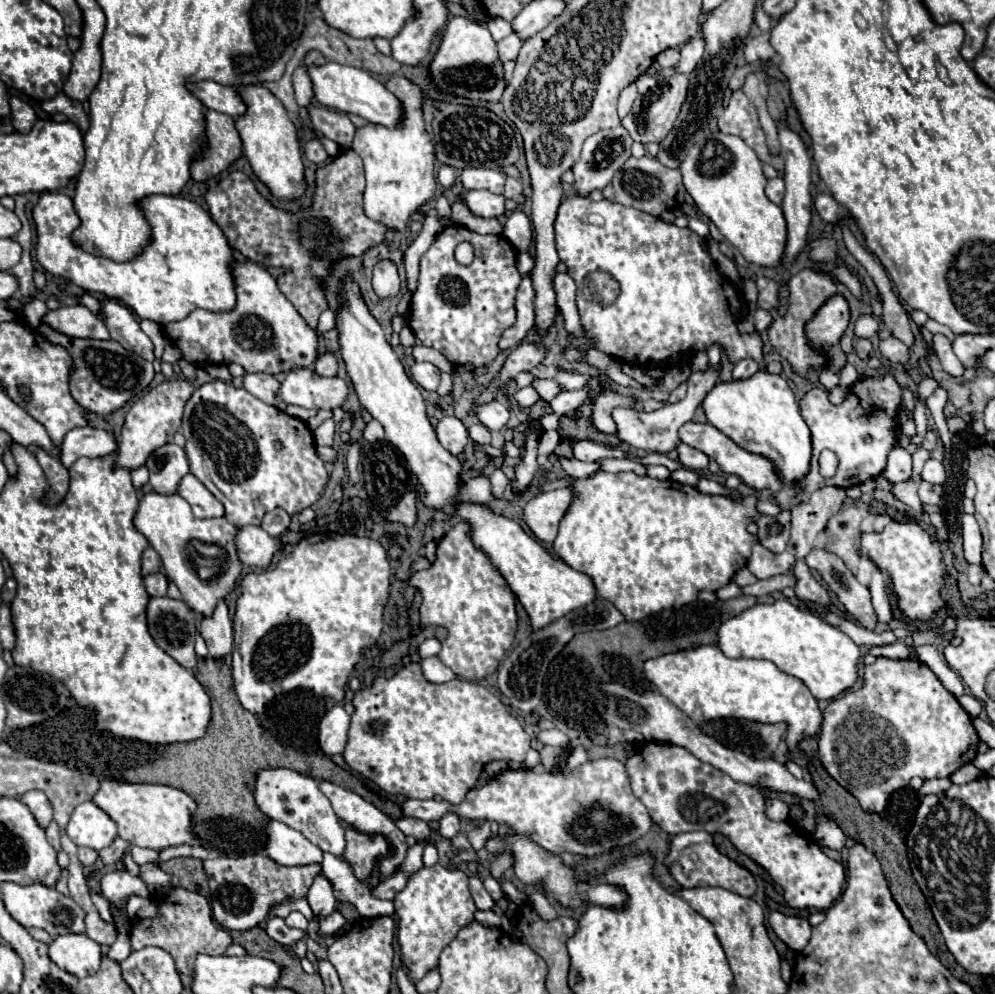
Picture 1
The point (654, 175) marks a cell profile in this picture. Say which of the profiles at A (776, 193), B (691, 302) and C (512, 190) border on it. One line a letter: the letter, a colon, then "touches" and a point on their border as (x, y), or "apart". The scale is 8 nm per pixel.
A: apart
B: touches (631, 206)
C: apart

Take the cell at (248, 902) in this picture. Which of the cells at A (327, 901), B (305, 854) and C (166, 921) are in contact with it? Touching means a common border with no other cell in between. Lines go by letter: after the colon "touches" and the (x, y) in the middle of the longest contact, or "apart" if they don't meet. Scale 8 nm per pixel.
A: touches (311, 884)
B: touches (287, 865)
C: touches (214, 918)

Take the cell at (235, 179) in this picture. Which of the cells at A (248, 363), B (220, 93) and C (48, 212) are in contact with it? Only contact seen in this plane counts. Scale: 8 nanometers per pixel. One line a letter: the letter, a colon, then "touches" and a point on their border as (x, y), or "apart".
A: touches (294, 306)
B: apart
C: touches (220, 227)

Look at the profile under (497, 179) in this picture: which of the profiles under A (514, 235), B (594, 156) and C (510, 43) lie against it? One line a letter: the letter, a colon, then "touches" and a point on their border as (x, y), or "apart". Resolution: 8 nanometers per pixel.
A: apart
B: apart
C: apart

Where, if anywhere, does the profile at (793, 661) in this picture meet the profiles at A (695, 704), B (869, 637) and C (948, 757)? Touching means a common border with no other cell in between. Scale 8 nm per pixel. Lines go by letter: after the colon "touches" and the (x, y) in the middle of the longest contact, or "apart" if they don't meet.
A: touches (776, 665)
B: touches (841, 630)
C: touches (839, 695)

